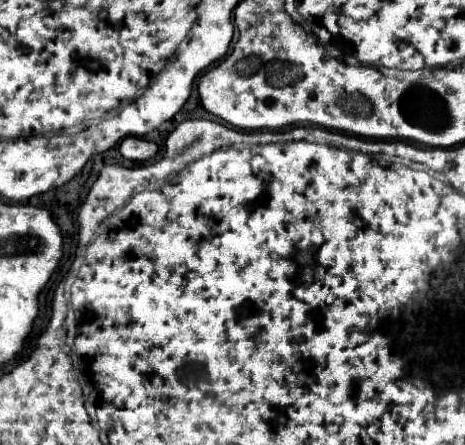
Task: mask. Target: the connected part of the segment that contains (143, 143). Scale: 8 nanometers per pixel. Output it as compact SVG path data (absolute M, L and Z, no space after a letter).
M129 136L129 138L125 138L119 144L119 152L127 160L139 160L139 162L143 162L143 160L149 160L149 158L155 156L157 144L149 142L149 140L143 140L143 138Z

